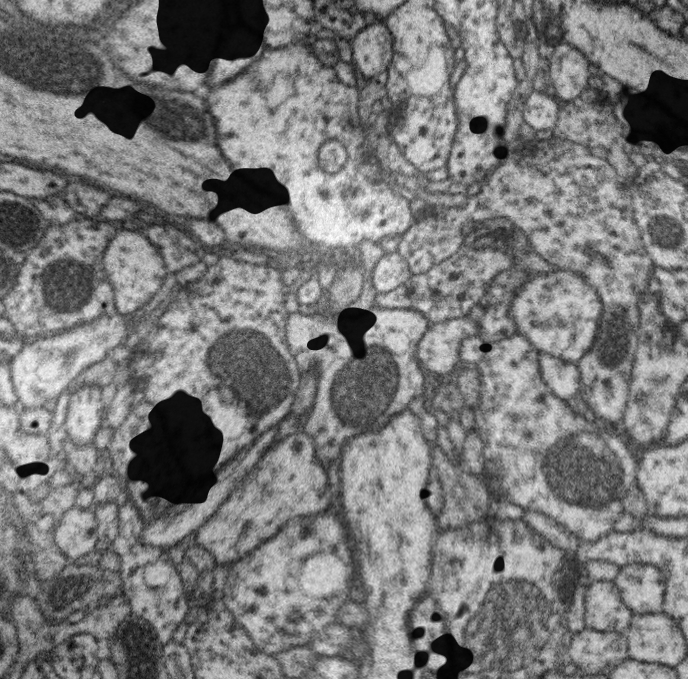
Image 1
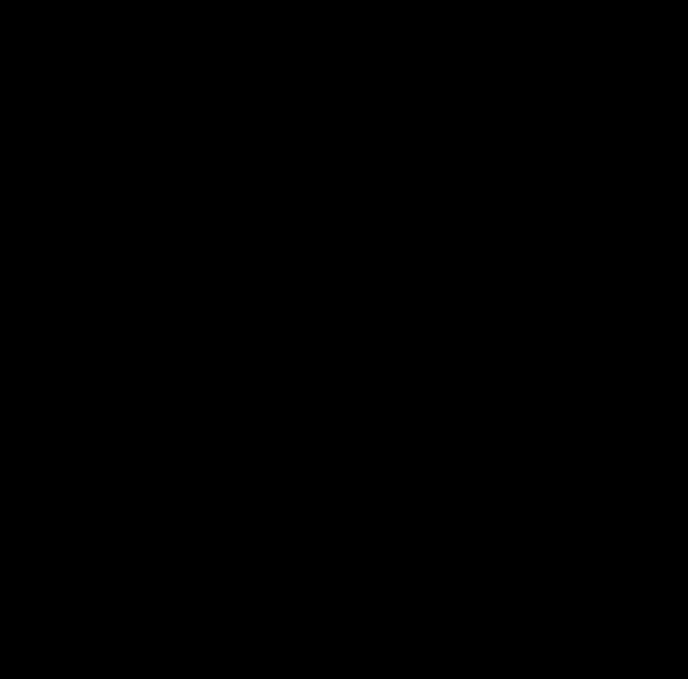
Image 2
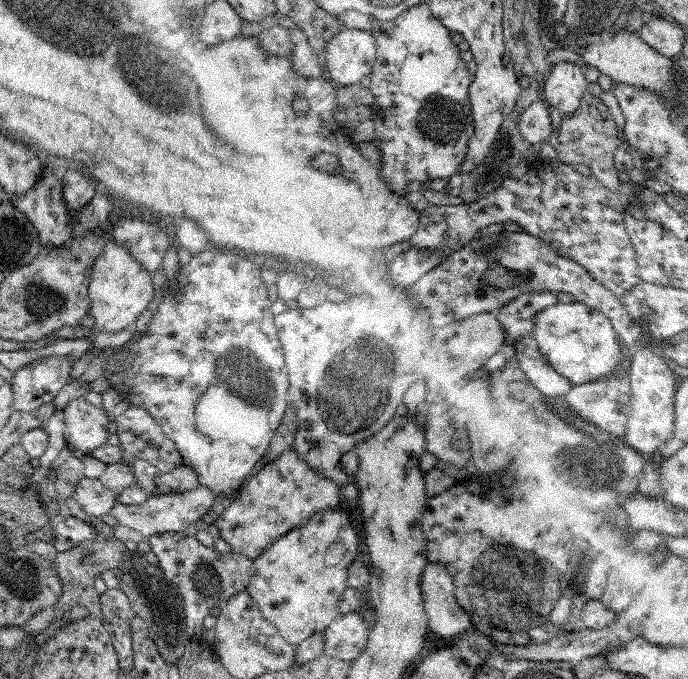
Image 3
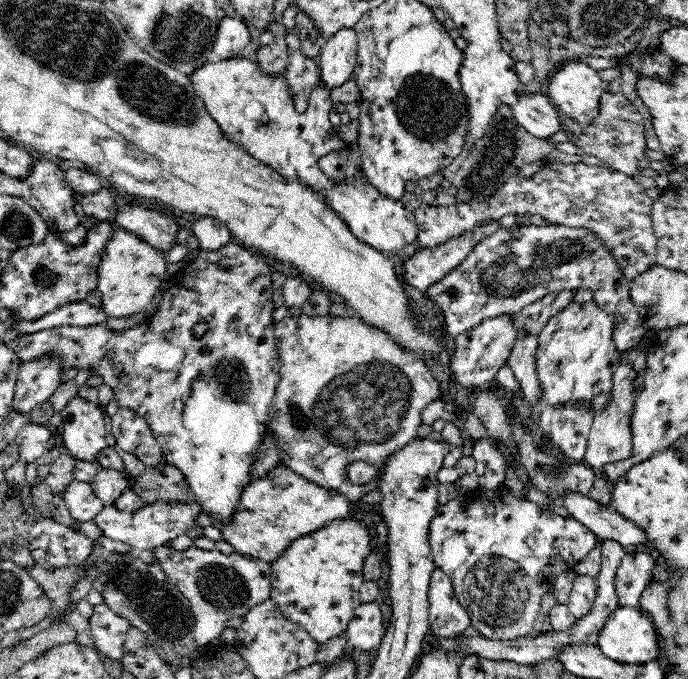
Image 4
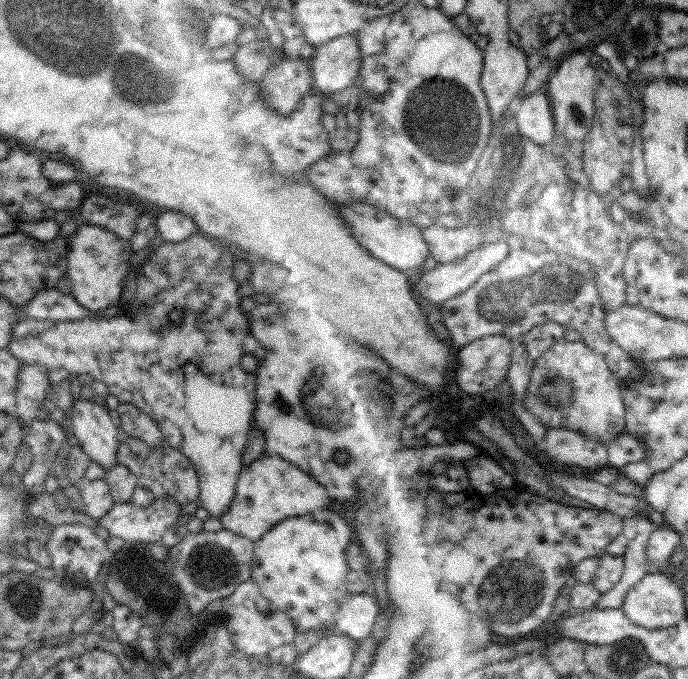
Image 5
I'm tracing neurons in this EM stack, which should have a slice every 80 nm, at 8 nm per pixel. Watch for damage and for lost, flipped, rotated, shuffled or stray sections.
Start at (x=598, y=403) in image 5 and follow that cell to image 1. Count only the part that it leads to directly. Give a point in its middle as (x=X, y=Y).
(x=557, y=311)

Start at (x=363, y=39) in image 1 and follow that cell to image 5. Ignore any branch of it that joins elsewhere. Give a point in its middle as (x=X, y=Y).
(x=334, y=66)

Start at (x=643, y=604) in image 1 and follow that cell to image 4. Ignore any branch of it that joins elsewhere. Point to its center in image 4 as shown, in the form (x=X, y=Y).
(x=631, y=576)

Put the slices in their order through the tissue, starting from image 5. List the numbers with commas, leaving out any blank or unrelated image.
5, 4, 3, 1

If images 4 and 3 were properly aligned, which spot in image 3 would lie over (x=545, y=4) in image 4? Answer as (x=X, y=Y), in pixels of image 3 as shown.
(x=542, y=11)

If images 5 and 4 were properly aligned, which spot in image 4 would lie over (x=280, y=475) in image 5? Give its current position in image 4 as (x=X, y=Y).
(x=293, y=495)

